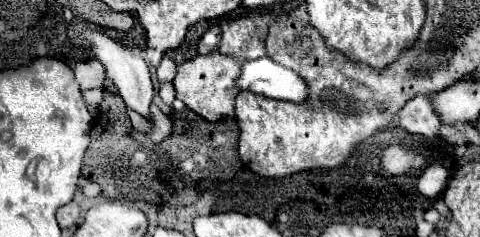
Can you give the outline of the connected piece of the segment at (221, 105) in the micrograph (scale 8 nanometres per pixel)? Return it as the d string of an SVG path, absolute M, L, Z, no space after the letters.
M208 53L208 55L198 55L190 61L184 61L178 65L178 73L174 77L174 87L178 99L198 113L200 117L208 121L218 121L224 115L234 115L234 97L238 91L234 89L234 79L240 75L240 63L234 61L228 55L220 53Z

